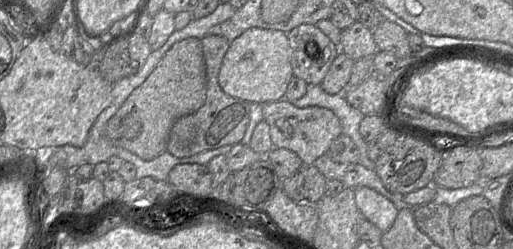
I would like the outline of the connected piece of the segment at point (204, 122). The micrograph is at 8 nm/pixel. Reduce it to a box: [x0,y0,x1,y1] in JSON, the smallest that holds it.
[166,35,254,158]

